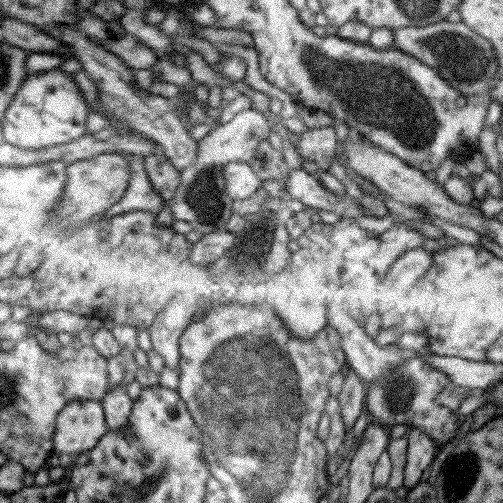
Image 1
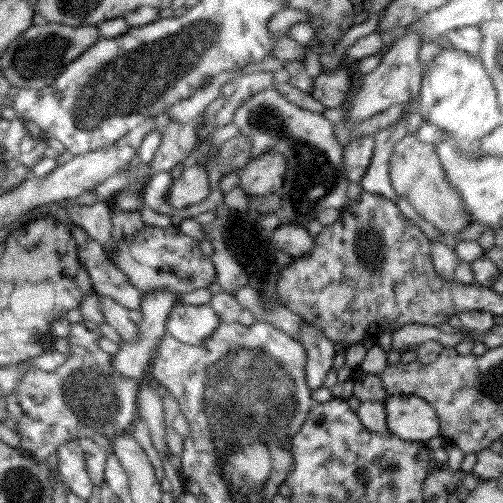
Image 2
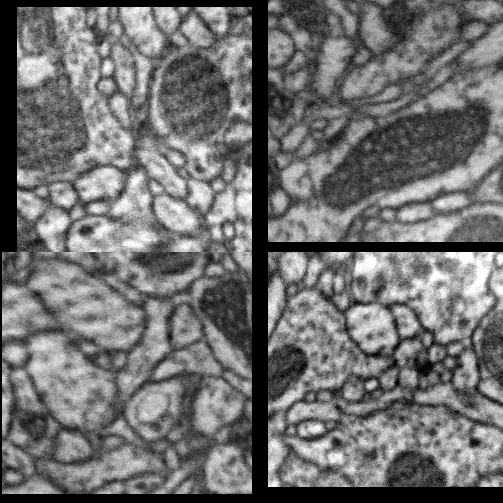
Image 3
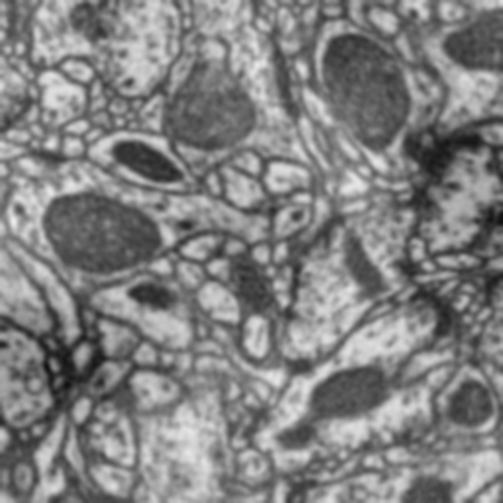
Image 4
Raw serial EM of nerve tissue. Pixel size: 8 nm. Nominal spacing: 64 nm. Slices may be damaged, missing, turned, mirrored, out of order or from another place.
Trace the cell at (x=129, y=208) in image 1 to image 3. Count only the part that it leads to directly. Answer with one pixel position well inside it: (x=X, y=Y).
(x=155, y=345)

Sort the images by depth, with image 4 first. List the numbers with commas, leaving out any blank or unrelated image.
4, 3, 2, 1

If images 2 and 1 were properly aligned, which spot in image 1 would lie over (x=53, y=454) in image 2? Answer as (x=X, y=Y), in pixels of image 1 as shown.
(x=433, y=444)

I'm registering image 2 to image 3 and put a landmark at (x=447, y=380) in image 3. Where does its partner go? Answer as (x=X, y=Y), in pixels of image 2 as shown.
(x=336, y=364)

